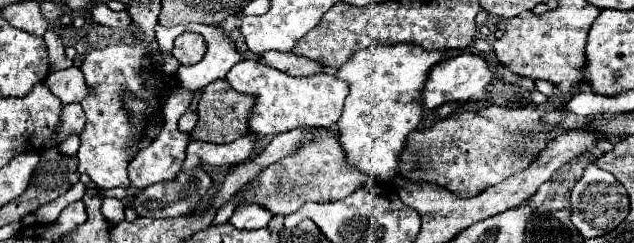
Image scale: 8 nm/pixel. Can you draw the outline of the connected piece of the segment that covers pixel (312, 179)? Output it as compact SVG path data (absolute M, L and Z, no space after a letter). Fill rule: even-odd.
M324 127L310 129L304 135L304 141L296 149L296 153L286 155L280 161L268 165L264 171L260 171L260 175L252 179L252 185L244 191L240 203L260 205L268 209L272 215L288 217L308 201L314 203L340 201L370 181L368 175L352 167L346 159L348 155L344 151L344 145L340 143L340 135L334 129Z

